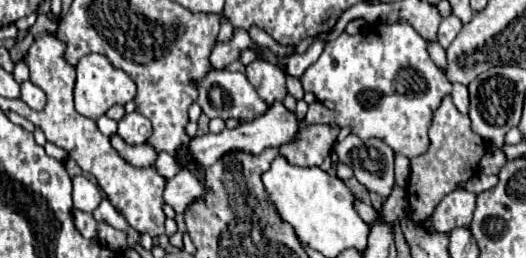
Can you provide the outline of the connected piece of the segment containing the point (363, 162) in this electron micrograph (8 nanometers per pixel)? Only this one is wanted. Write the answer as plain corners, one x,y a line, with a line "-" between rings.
348,135
344,141
334,143
340,163
352,167
354,177
368,189
384,199
390,197
394,187
394,153
376,139
360,139

